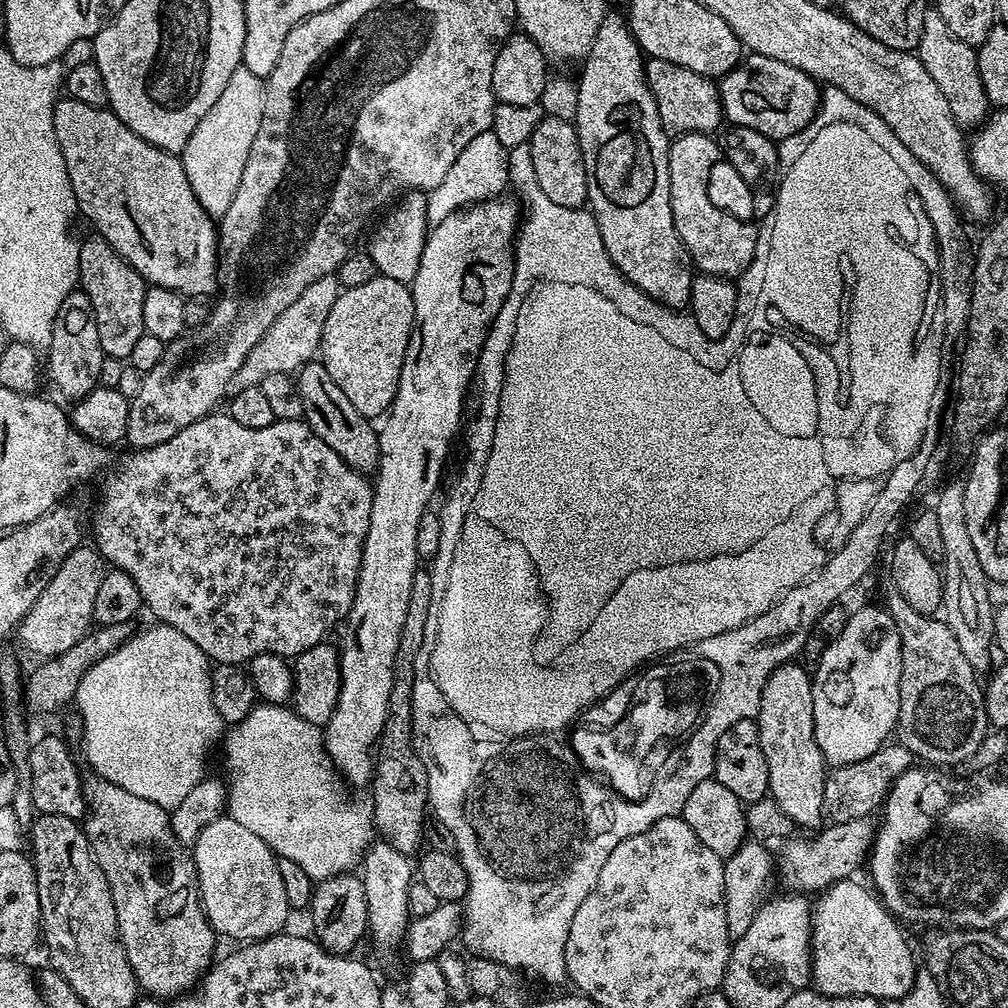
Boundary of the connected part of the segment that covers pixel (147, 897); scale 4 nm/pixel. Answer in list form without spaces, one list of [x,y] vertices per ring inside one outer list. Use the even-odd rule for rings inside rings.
[[[92,774],[89,777],[84,780],[86,815],[82,827],[98,866],[102,866],[102,874],[106,874],[106,882],[114,898],[118,934],[126,950],[130,970],[136,976],[137,985],[143,991],[145,988],[149,997],[183,996],[193,991],[204,979],[204,973],[212,967],[217,955],[218,937],[204,917],[204,908],[200,904],[196,863],[186,851],[185,845],[172,833],[169,809],[154,802],[146,802],[146,798],[138,798],[136,794],[114,786],[101,776]]]

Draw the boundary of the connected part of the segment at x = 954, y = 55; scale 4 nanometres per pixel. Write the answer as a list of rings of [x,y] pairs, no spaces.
[[[928,10],[924,13],[918,55],[922,66],[926,66],[926,74],[930,74],[930,78],[934,78],[934,82],[938,85],[938,90],[942,90],[942,98],[946,98],[950,114],[954,114],[956,123],[964,130],[979,129],[990,115],[990,103],[986,90],[983,89],[982,78],[979,77],[977,49],[971,44],[962,42],[962,38],[954,38],[950,26],[942,22],[940,12]]]

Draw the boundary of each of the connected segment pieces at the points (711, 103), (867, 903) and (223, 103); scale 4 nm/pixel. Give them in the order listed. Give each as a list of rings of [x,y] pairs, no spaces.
[[[654,59],[645,63],[644,77],[654,94],[664,131],[673,137],[687,132],[712,134],[715,133],[715,128],[722,124],[724,107],[720,101],[720,89],[713,77],[694,74],[694,70],[686,70],[686,66],[674,66],[674,62]]]
[[[849,878],[840,880],[829,886],[829,888],[822,890],[818,898],[820,901],[815,901],[814,907],[810,912],[810,943],[812,946],[812,971],[810,975],[811,983],[814,985],[815,991],[821,992],[826,996],[873,996],[875,1000],[887,1002],[896,997],[901,997],[902,994],[909,991],[915,980],[918,971],[918,966],[914,964],[914,956],[912,950],[906,940],[907,935],[902,929],[901,923],[892,916],[884,906],[883,900],[879,895],[876,895],[867,885],[862,886],[856,882],[857,879]]]
[[[241,66],[230,74],[226,90],[222,90],[218,102],[206,110],[206,118],[194,126],[194,134],[190,134],[182,159],[186,178],[190,178],[190,186],[209,216],[222,218],[226,210],[230,210],[234,190],[238,190],[238,182],[242,182],[242,170],[246,166],[250,146],[254,146],[254,138],[258,138],[263,117],[264,80]]]

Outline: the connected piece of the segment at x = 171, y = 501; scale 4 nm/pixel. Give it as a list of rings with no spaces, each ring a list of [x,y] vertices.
[[[226,414],[216,415],[203,416],[198,422],[186,426],[186,430],[178,430],[178,434],[174,434],[174,438],[166,438],[166,442],[149,448],[138,448],[129,451],[129,456],[104,480],[104,489],[100,492],[100,501],[96,504],[96,513],[92,516],[92,532],[96,535],[95,547],[112,568],[120,568],[126,574],[130,574],[130,578],[134,578],[134,586],[138,586],[138,594],[143,607],[147,611],[149,608],[157,616],[155,619],[159,623],[167,624],[169,628],[178,630],[183,636],[190,638],[190,642],[194,642],[194,646],[198,646],[198,650],[202,650],[208,655],[209,661],[215,662],[217,665],[244,666],[258,654],[278,654],[285,658],[301,656],[306,650],[310,650],[310,646],[325,643],[327,636],[324,635],[339,620],[340,623],[347,621],[348,612],[352,609],[352,603],[354,602],[356,583],[362,566],[362,550],[366,542],[366,530],[370,526],[373,485],[365,473],[354,471],[347,462],[342,458],[338,458],[338,454],[334,454],[334,450],[330,450],[330,446],[326,446],[326,442],[322,442],[322,438],[318,438],[318,434],[314,434],[314,430],[310,430],[310,426],[305,424],[303,420],[276,420],[270,426],[262,426],[262,430],[250,430],[250,426],[242,426]]]

